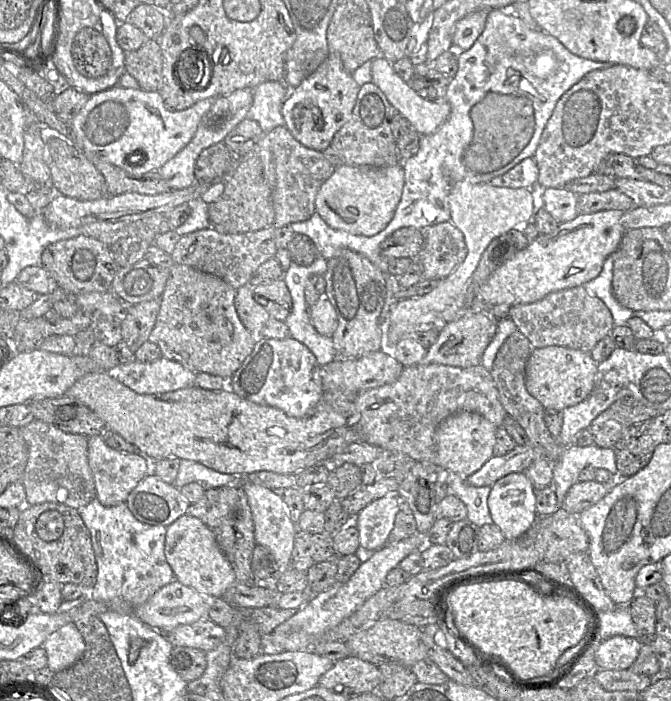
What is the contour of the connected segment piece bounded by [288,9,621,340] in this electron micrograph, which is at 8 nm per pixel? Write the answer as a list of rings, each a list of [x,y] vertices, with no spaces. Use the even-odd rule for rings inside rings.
[[[493,9],[489,11],[489,14],[486,19],[486,24],[483,32],[481,35],[478,37],[478,39],[475,41],[473,46],[464,51],[464,52],[458,52],[458,69],[455,74],[455,76],[451,79],[450,84],[448,86],[445,99],[449,102],[451,106],[451,112],[447,120],[441,125],[441,127],[433,134],[430,135],[423,135],[420,140],[420,149],[418,153],[411,158],[403,161],[403,168],[404,168],[404,186],[403,186],[403,191],[401,195],[401,199],[399,201],[399,204],[395,210],[394,216],[389,222],[389,224],[378,234],[367,237],[367,236],[361,236],[361,235],[354,235],[350,234],[348,232],[342,231],[342,230],[337,230],[331,228],[327,223],[322,219],[322,217],[315,212],[308,220],[303,221],[303,222],[297,222],[297,223],[292,223],[288,225],[290,229],[293,230],[296,234],[304,234],[308,236],[313,243],[315,244],[317,251],[319,255],[321,255],[324,259],[328,260],[332,258],[335,253],[342,249],[342,248],[347,248],[352,251],[355,251],[363,256],[365,256],[367,259],[369,259],[377,268],[381,270],[383,273],[386,287],[387,287],[387,298],[385,301],[385,304],[382,309],[382,314],[381,317],[379,317],[379,326],[381,327],[381,330],[384,334],[384,338],[386,340],[387,336],[387,330],[389,326],[389,321],[390,321],[390,310],[392,306],[394,305],[396,300],[396,292],[400,288],[398,285],[397,278],[393,276],[392,274],[389,273],[388,271],[388,260],[384,259],[381,254],[380,254],[380,245],[381,243],[388,237],[390,236],[393,232],[396,230],[403,228],[403,227],[413,227],[419,230],[425,230],[426,228],[450,221],[451,217],[451,212],[450,212],[450,205],[449,205],[449,195],[450,192],[453,188],[453,186],[461,181],[467,181],[473,184],[479,184],[479,183],[489,183],[493,178],[503,175],[507,171],[509,171],[511,168],[513,168],[515,165],[520,163],[526,158],[533,157],[535,155],[536,149],[538,147],[542,132],[551,117],[555,106],[558,102],[558,100],[561,98],[561,96],[568,91],[572,86],[574,86],[576,83],[578,83],[586,74],[588,74],[591,71],[594,70],[599,70],[599,69],[606,69],[609,68],[613,65],[621,65],[621,64],[613,64],[609,62],[598,62],[598,61],[593,61],[589,59],[582,58],[580,56],[577,56],[573,53],[571,53],[563,44],[561,44],[555,37],[547,34],[544,31],[538,30],[538,31],[533,31],[529,29],[523,22],[522,20],[515,15],[513,12],[509,14],[503,13],[499,9]],[[539,56],[552,56],[555,61],[556,61],[556,68],[551,76],[548,78],[539,78],[533,74],[533,65],[536,61],[536,59]]]

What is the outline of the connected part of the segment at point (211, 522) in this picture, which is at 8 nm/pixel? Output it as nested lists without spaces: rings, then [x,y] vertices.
[[[242,483],[206,489],[197,502],[190,504],[186,515],[198,518],[213,532],[219,548],[234,570],[236,583],[254,586],[255,576],[251,569],[251,558],[256,546],[254,521]]]

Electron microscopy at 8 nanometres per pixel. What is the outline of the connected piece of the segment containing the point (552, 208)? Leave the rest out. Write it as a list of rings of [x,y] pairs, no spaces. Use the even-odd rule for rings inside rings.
[[[546,188],[540,193],[539,206],[543,206],[559,223],[569,222],[579,215],[578,195],[565,188]]]

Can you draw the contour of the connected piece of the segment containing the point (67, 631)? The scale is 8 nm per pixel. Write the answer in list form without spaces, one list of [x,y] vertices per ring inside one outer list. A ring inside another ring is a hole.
[[[74,623],[62,626],[43,643],[47,653],[47,667],[53,672],[75,664],[85,651],[85,642]]]

